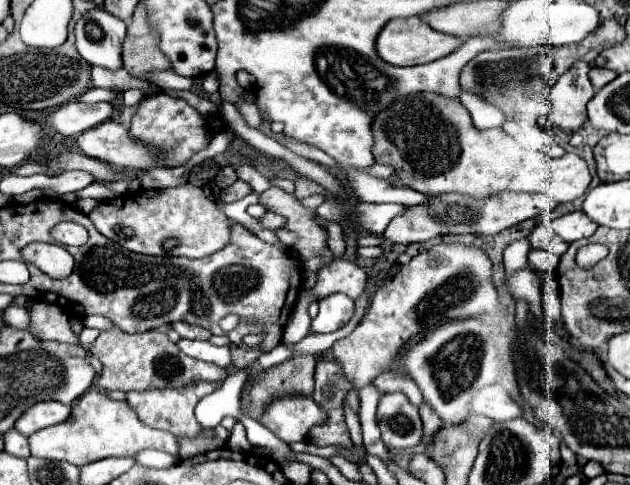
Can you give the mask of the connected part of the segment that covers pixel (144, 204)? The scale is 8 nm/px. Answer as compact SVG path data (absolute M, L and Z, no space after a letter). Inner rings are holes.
M183 183L177 187L161 187L147 191L133 191L127 195L101 201L89 213L89 219L107 239L123 243L129 251L145 255L183 255L191 259L207 257L229 243L231 221L221 213L215 203L203 193L201 187Z

